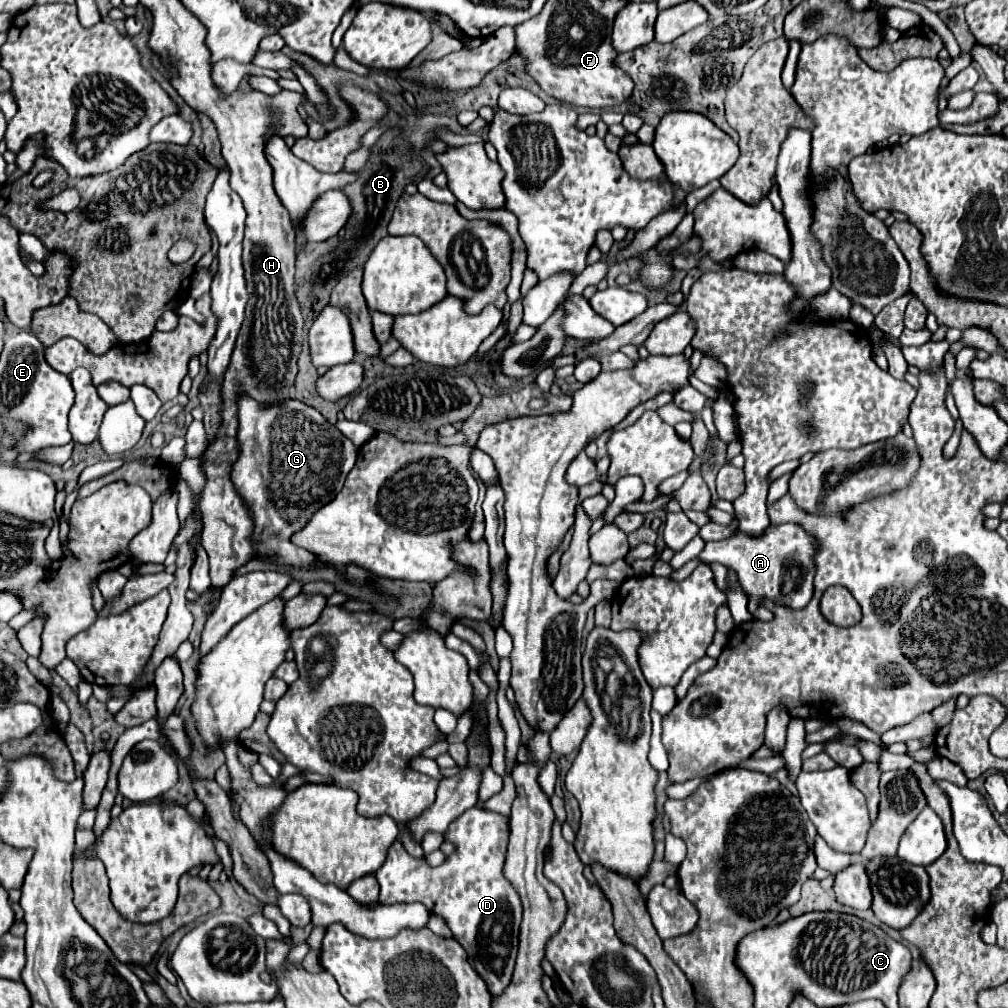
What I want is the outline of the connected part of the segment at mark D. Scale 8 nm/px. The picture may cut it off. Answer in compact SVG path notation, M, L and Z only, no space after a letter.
M473 807L457 817L443 833L445 841L455 845L455 852L443 865L429 867L425 859L409 855L397 839L387 851L387 861L375 873L381 885L379 901L383 905L421 901L431 913L441 915L447 921L453 937L463 945L469 963L487 983L491 993L501 993L511 981L521 923L521 901L503 877L509 839L507 823L507 817Z

